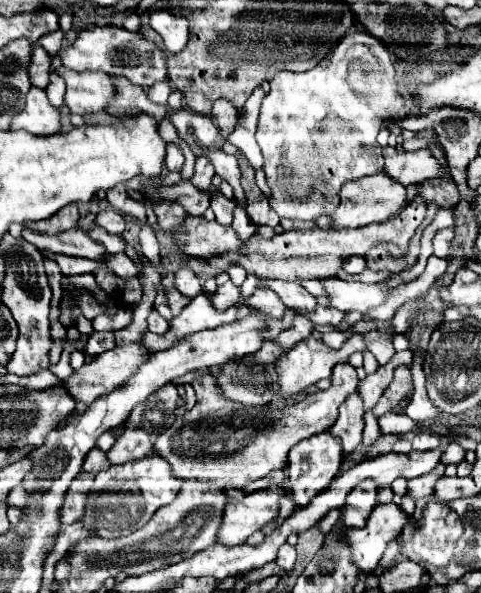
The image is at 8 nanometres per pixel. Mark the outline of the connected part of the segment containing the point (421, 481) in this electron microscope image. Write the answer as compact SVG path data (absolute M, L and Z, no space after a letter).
M440 463L440 467L436 467L434 471L410 479L408 481L408 495L412 495L412 499L422 499L422 497L430 497L434 495L434 483L444 475L444 465Z

